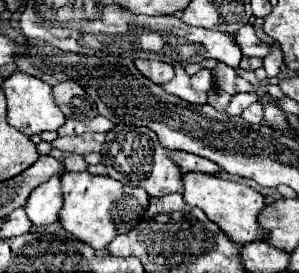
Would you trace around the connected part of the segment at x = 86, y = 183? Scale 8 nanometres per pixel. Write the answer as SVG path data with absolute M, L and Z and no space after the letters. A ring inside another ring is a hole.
M67 171L61 175L61 187L65 199L63 209L59 213L61 225L83 243L89 243L93 249L105 249L115 235L129 233L143 219L149 207L149 195L143 189L129 187L107 175L101 177L101 175L91 175L89 171L83 173Z

